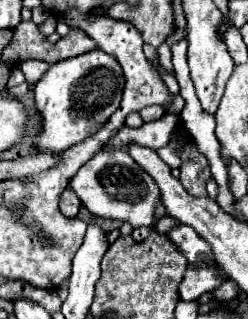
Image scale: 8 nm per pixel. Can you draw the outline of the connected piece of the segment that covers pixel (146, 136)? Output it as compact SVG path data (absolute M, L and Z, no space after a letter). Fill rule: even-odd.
M164 115L158 121L144 123L140 129L122 127L110 141L108 147L126 147L128 143L140 143L154 151L162 149L170 141L172 127L178 123L178 115Z

